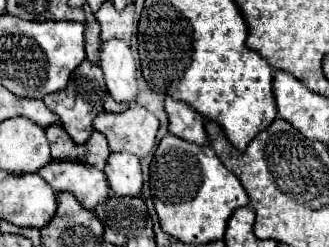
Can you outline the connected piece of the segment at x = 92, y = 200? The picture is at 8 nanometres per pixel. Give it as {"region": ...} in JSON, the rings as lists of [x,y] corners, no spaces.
{"region":[[[50,161],[38,175],[58,193],[72,193],[88,211],[102,205],[110,195],[104,171],[76,161]]]}

